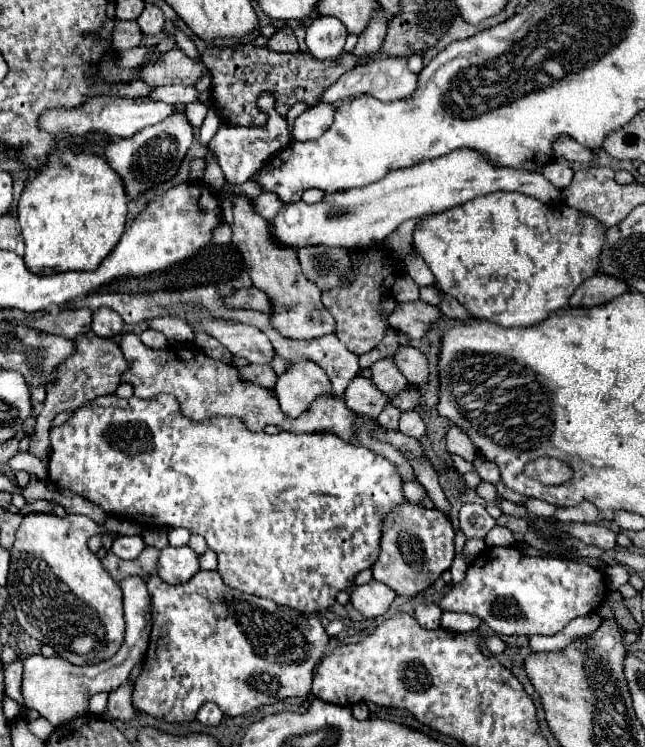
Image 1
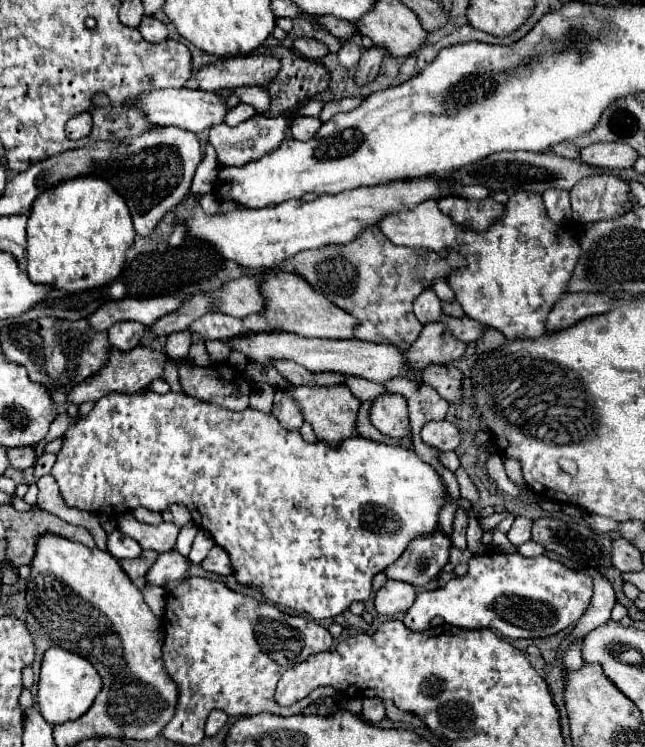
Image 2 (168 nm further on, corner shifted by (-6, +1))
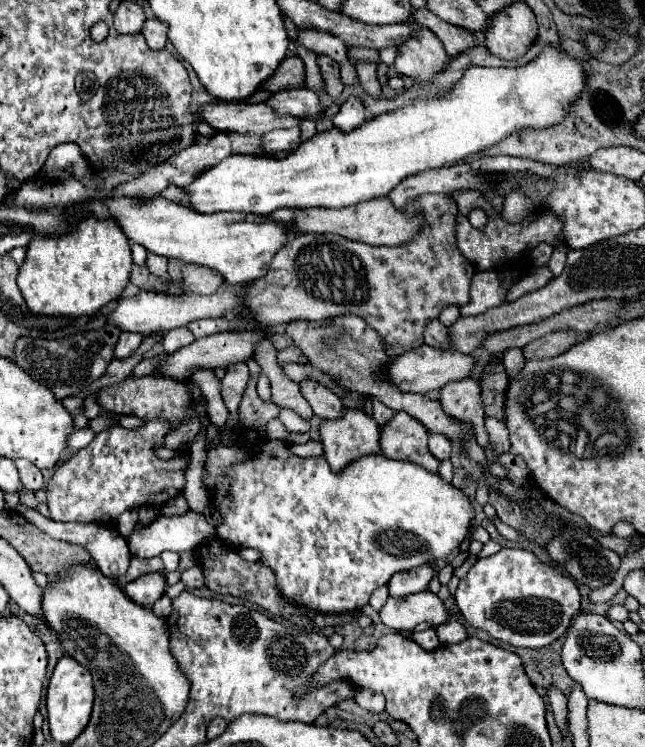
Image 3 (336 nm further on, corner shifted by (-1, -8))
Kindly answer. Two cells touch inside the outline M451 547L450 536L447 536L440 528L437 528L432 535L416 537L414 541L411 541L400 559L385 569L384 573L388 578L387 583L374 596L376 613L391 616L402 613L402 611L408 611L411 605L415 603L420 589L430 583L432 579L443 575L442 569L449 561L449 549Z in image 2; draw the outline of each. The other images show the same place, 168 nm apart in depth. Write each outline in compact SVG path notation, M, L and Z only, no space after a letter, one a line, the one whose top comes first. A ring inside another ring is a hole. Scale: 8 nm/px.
M437 528L432 535L416 537L414 541L411 541L411 544L407 546L400 559L389 565L384 573L387 575L388 580L405 581L405 583L410 583L410 585L414 585L420 590L430 583L432 579L443 575L442 569L449 561L449 549L451 547L450 536L447 536L440 528Z
M387 580L380 591L375 593L374 609L381 615L396 615L408 611L415 603L420 590L405 581Z

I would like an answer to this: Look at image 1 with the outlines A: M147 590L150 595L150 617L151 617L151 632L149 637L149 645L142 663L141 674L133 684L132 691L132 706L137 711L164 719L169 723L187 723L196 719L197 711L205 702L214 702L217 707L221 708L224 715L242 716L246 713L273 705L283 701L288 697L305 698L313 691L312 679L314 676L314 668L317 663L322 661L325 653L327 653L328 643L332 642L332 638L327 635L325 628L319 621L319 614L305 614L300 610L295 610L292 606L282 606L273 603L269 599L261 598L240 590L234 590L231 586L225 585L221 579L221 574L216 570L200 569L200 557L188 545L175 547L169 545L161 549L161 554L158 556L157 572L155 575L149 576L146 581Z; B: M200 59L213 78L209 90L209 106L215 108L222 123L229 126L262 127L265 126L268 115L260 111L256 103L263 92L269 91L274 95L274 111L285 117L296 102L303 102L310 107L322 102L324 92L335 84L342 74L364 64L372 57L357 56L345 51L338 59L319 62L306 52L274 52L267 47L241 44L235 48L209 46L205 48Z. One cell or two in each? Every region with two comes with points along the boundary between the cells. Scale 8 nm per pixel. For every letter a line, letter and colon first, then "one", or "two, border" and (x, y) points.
A: two, border (200, 569), (186, 581), (173, 584), (164, 581), (156, 572)
B: one

